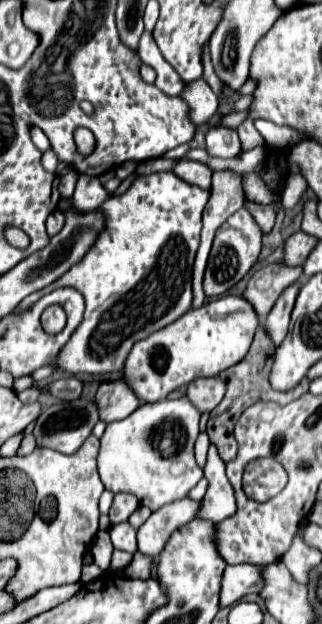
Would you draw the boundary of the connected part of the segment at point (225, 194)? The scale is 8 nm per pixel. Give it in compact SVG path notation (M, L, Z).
M231 171L229 175L213 175L211 197L202 215L201 245L199 245L193 265L192 308L199 308L205 303L203 278L215 231L227 221L227 217L231 217L239 207L243 207L243 201L245 201L245 193L243 193L239 175Z

